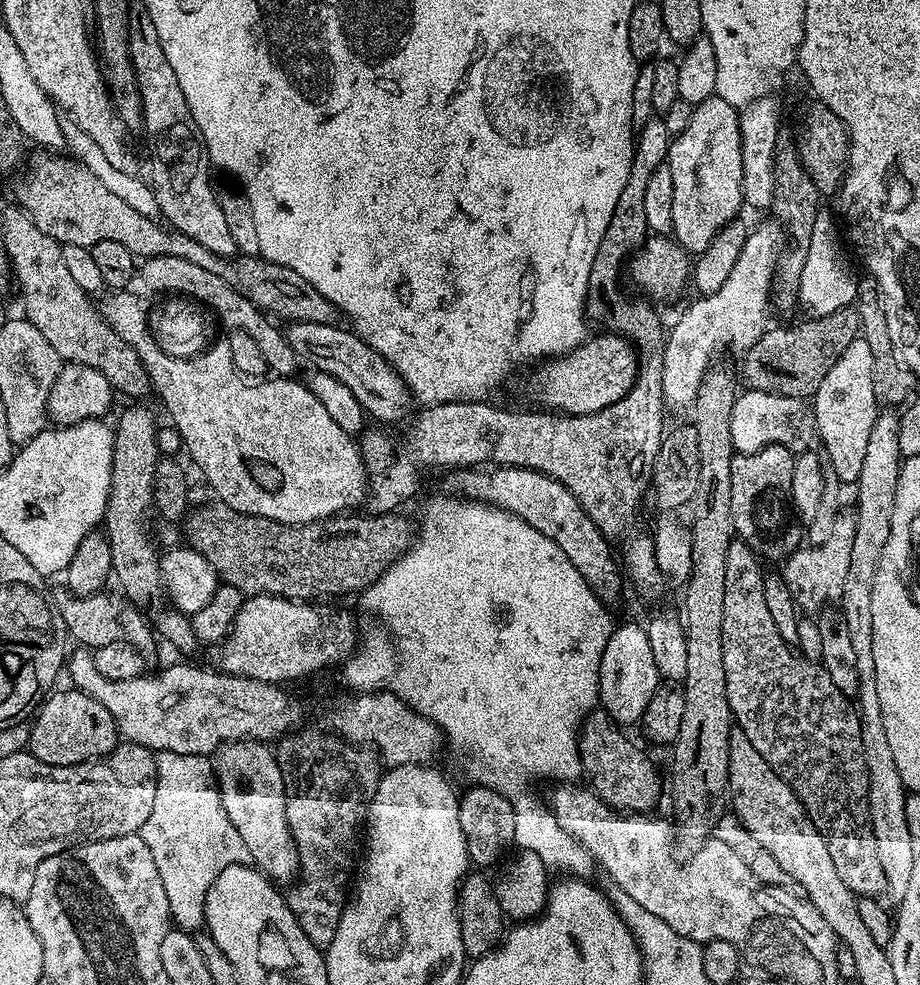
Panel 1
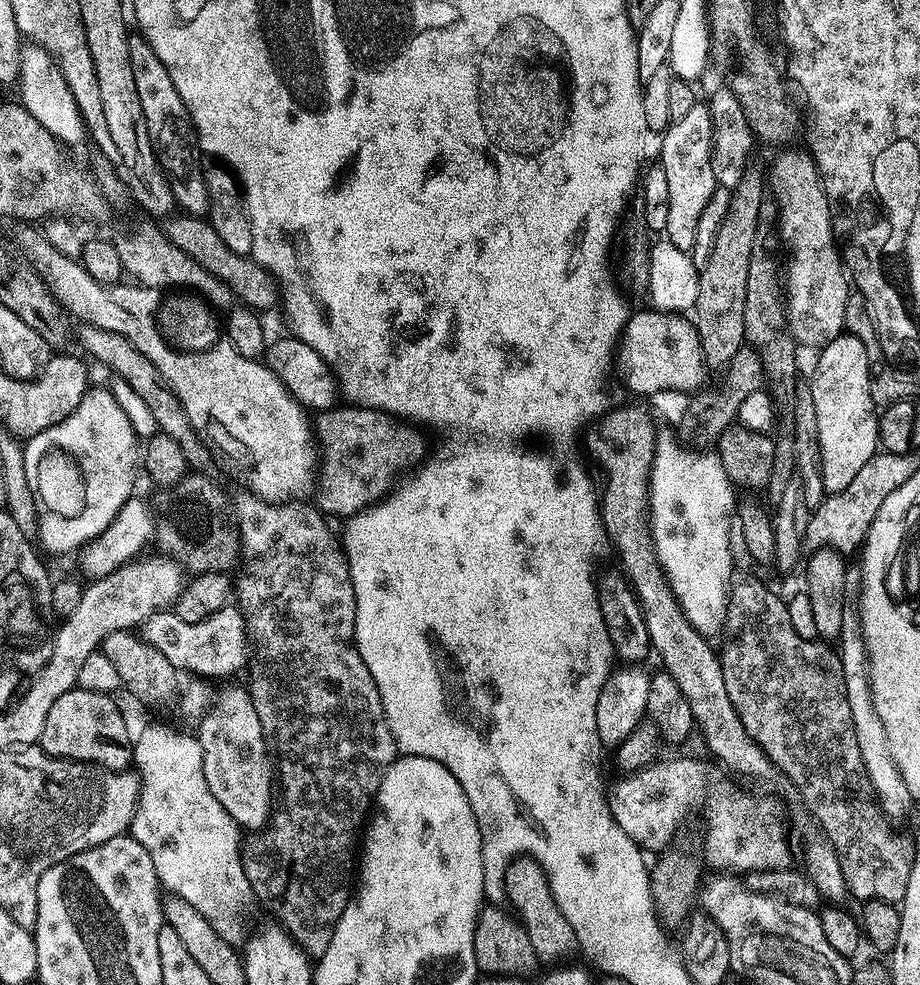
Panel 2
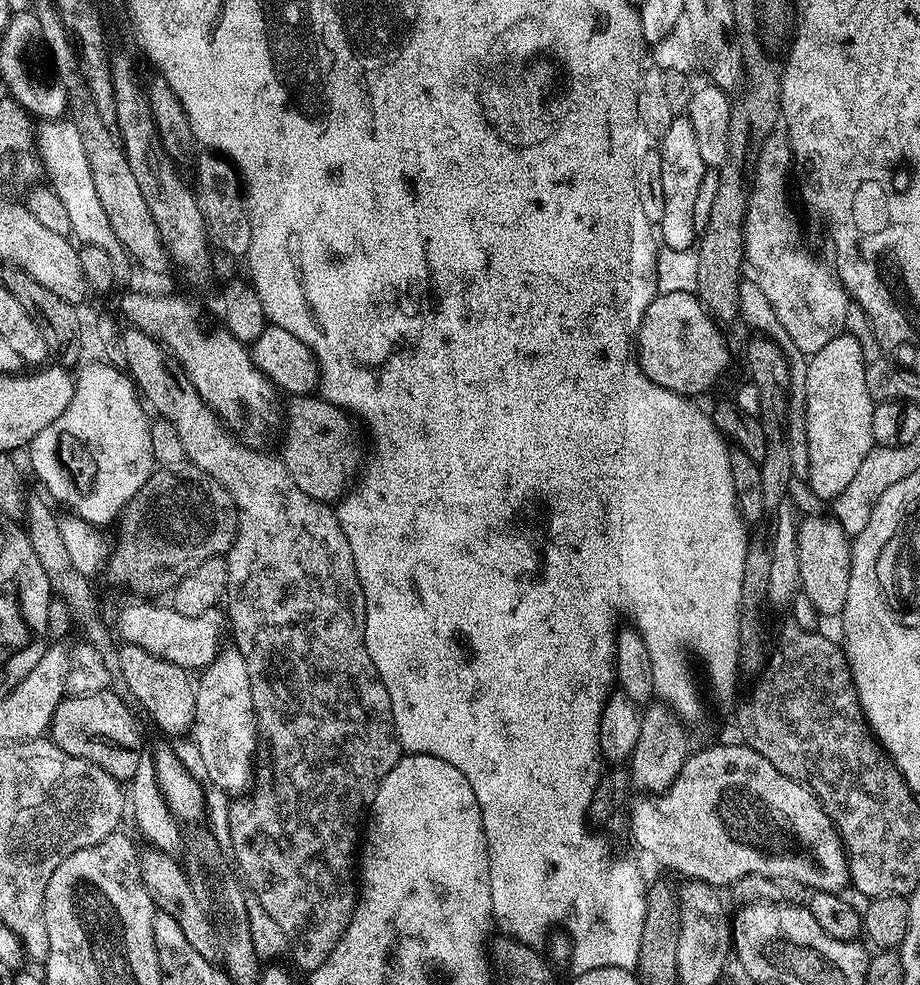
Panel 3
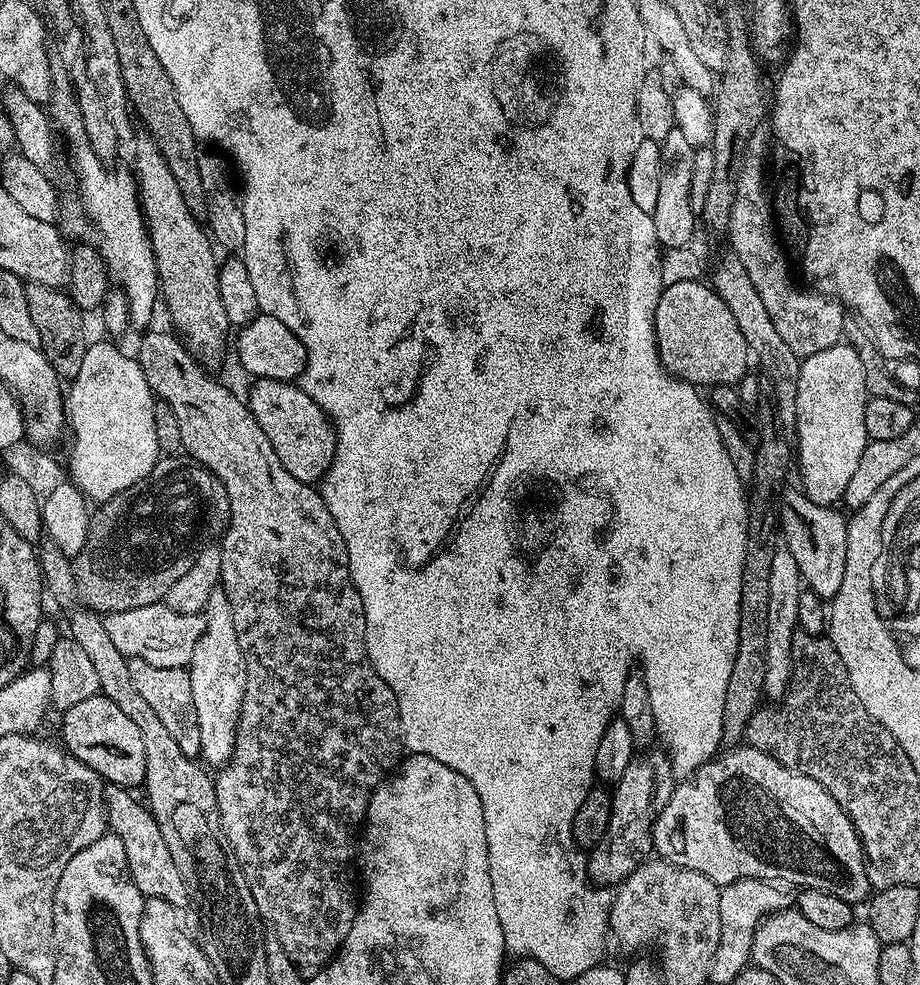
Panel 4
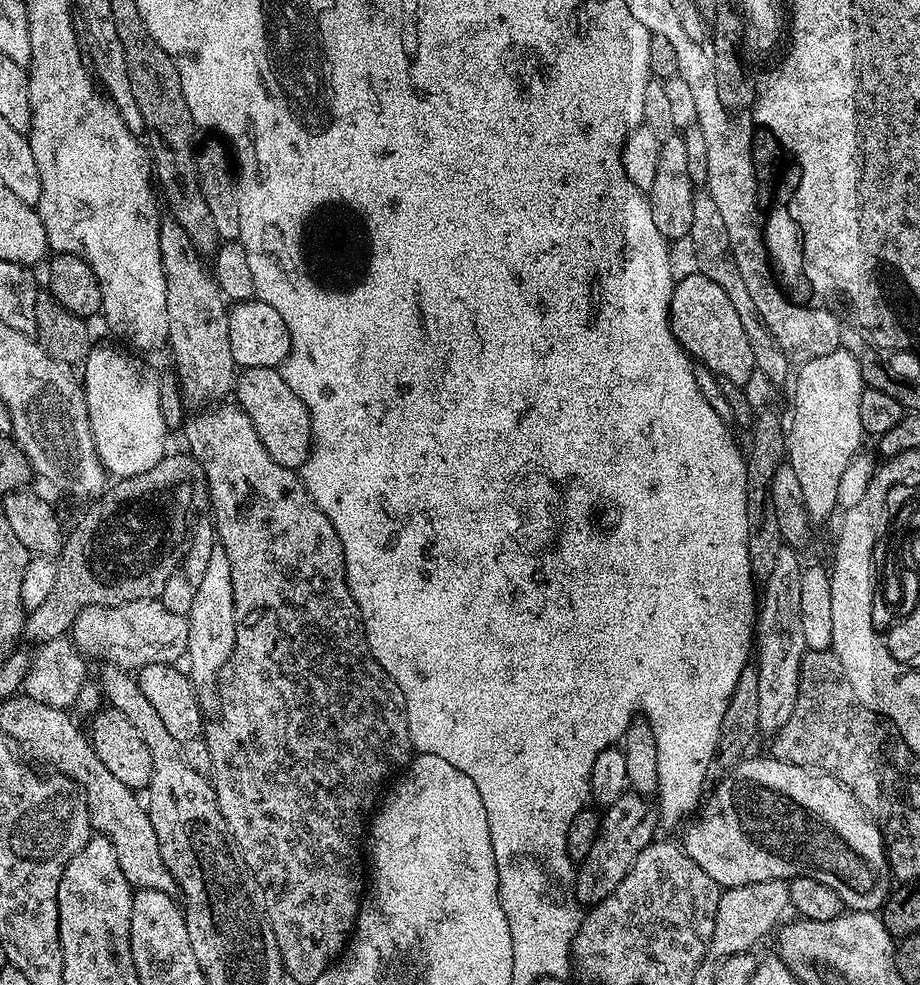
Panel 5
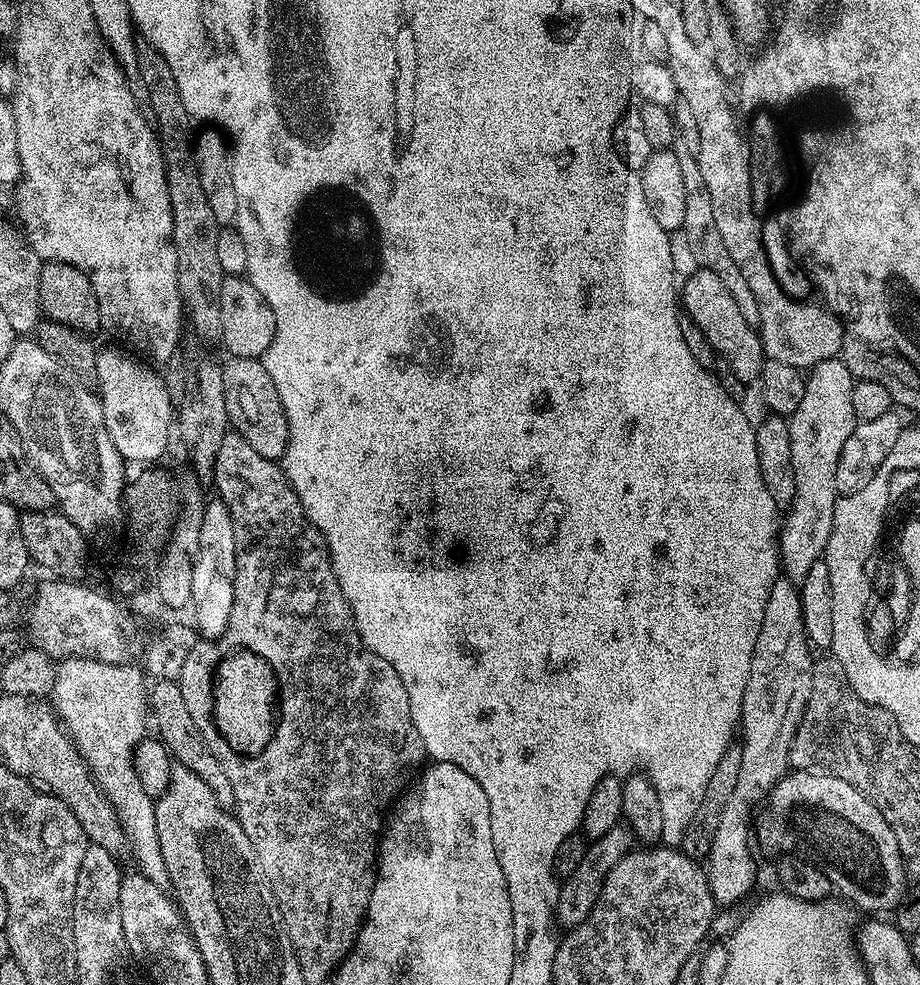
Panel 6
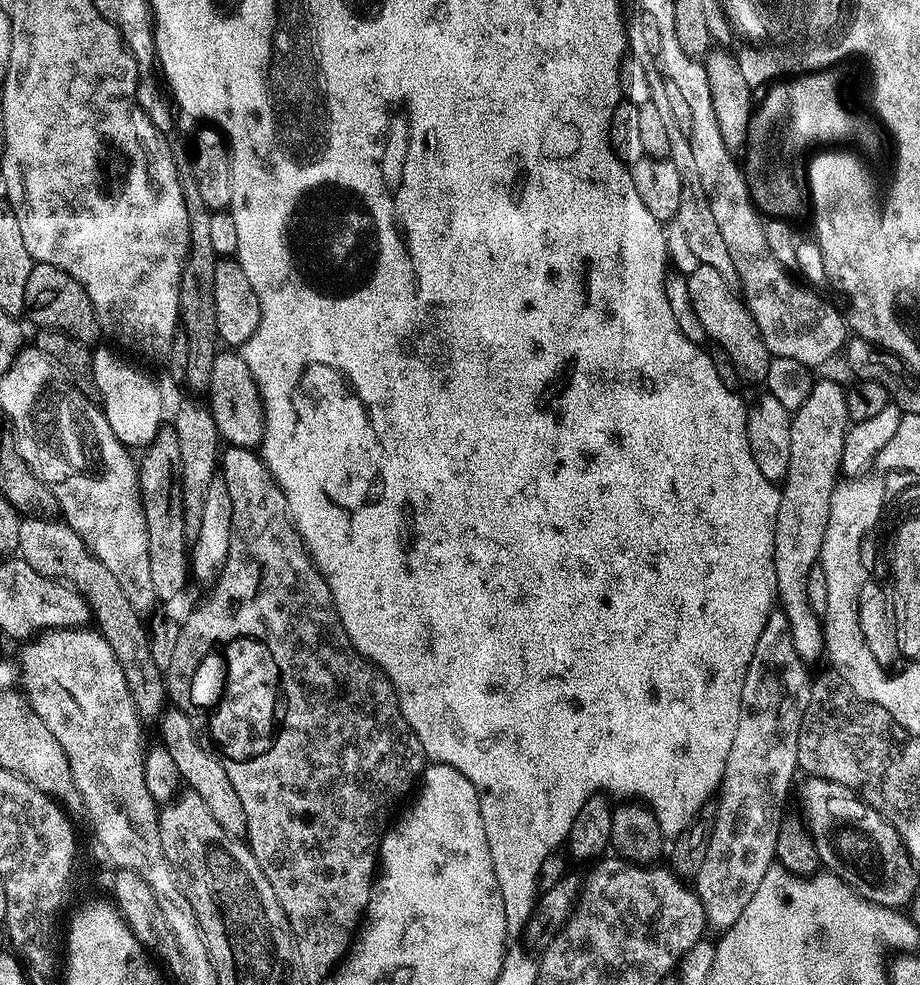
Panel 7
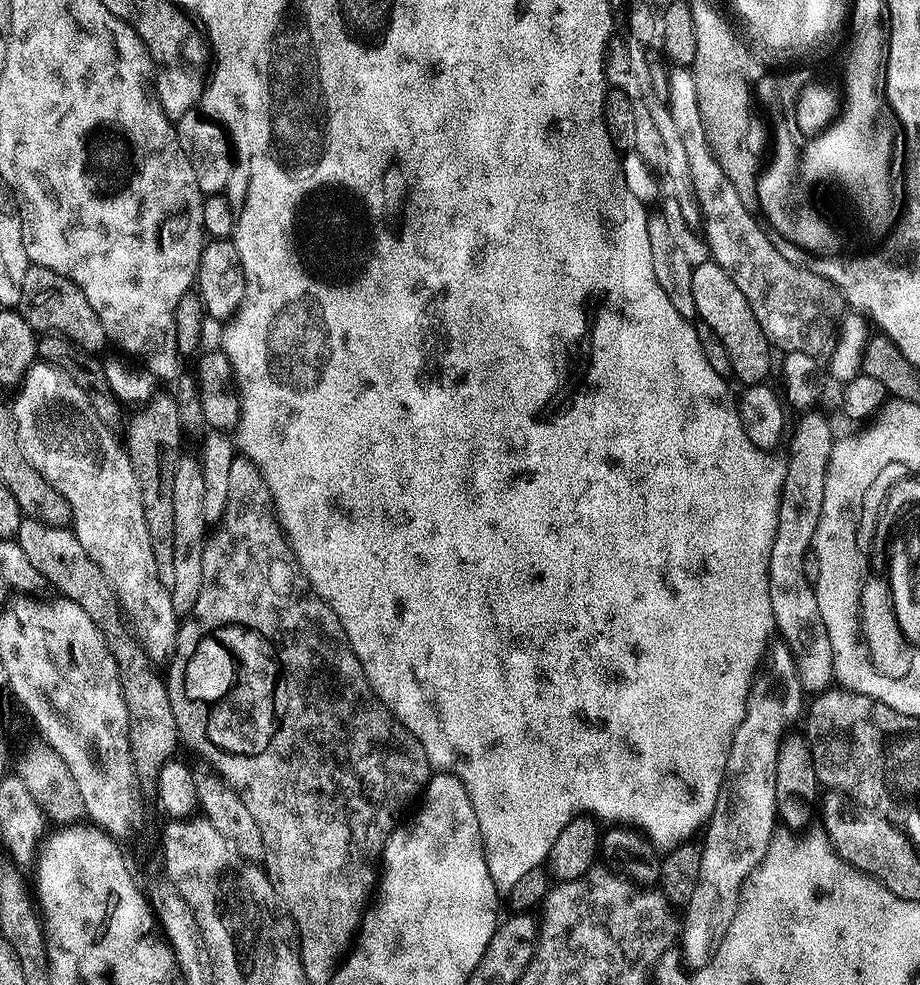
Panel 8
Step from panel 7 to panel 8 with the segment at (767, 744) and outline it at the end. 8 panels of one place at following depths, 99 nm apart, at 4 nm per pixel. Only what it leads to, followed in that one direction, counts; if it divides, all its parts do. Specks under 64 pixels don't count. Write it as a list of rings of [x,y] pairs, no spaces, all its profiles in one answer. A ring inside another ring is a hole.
[[[776,642],[769,647],[767,657],[756,677],[752,681],[752,689],[748,695],[746,714],[738,726],[732,739],[728,755],[728,770],[724,774],[724,783],[720,785],[718,802],[703,829],[702,870],[698,874],[698,882],[694,886],[694,894],[690,894],[690,902],[682,912],[682,959],[689,969],[705,968],[712,963],[712,955],[718,946],[731,933],[732,923],[740,905],[744,881],[764,860],[772,837],[778,831],[778,815],[775,798],[775,764],[778,762],[780,743],[789,731],[794,720],[802,716],[806,708],[806,693],[800,685],[796,663],[792,651],[783,642]]]

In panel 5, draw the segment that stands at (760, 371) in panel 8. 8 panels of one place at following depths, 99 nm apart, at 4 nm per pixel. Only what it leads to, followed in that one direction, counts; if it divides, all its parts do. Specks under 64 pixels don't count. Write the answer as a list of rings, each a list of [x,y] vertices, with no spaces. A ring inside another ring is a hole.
[[[700,272],[675,281],[668,314],[672,332],[685,352],[705,364],[720,380],[729,380],[742,386],[750,374],[757,371],[749,339],[742,330],[741,319],[726,296],[726,291],[717,282],[712,282]]]

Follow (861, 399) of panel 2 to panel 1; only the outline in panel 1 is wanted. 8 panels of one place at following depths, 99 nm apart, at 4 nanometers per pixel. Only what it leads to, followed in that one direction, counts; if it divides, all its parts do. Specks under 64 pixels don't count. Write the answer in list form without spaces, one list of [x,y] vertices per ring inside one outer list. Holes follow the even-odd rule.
[[[863,338],[852,341],[838,358],[838,362],[830,367],[830,372],[818,386],[814,402],[814,428],[818,433],[818,440],[824,443],[823,455],[826,457],[827,467],[838,476],[841,485],[855,485],[862,474],[862,461],[866,458],[866,445],[870,443],[870,430],[874,430],[878,415],[870,346],[866,346]]]

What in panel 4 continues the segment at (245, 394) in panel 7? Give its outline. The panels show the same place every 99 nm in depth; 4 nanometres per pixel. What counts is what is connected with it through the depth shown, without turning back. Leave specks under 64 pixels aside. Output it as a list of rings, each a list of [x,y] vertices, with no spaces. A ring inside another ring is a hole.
[[[256,380],[253,385],[248,396],[246,395],[246,403],[248,409],[254,414],[258,426],[262,426],[262,434],[270,438],[270,446],[274,446],[274,454],[278,454],[278,462],[282,462],[282,466],[286,466],[286,470],[290,470],[290,474],[294,474],[298,482],[315,485],[323,481],[336,453],[336,427],[318,406],[318,402],[314,402],[314,398],[310,398],[310,394],[306,394],[296,382]]]

